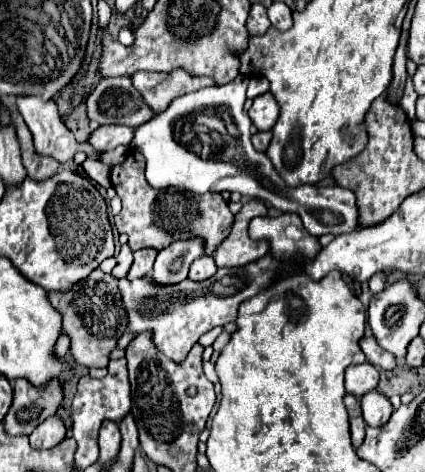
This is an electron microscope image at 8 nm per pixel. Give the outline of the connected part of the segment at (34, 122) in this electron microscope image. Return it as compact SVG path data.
M18 95L16 105L34 137L38 153L50 155L60 163L70 161L80 151L99 159L100 154L89 143L78 143L74 139L72 131L62 123L54 99Z

